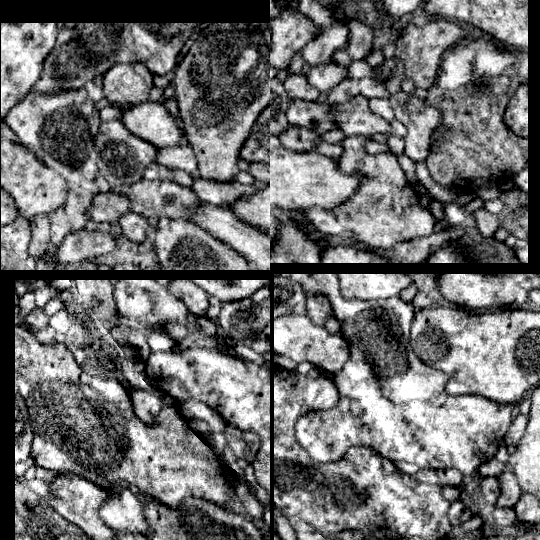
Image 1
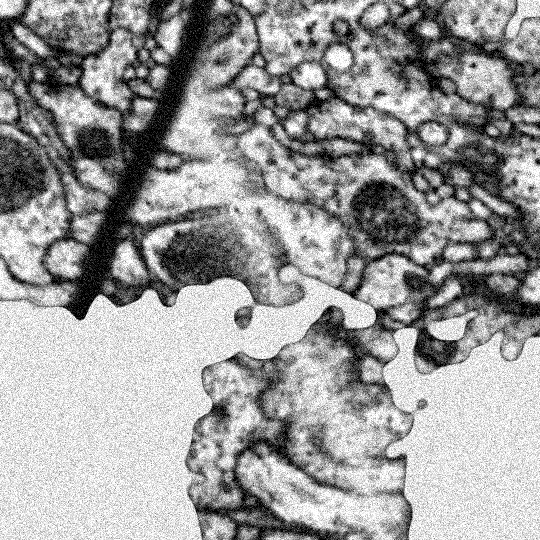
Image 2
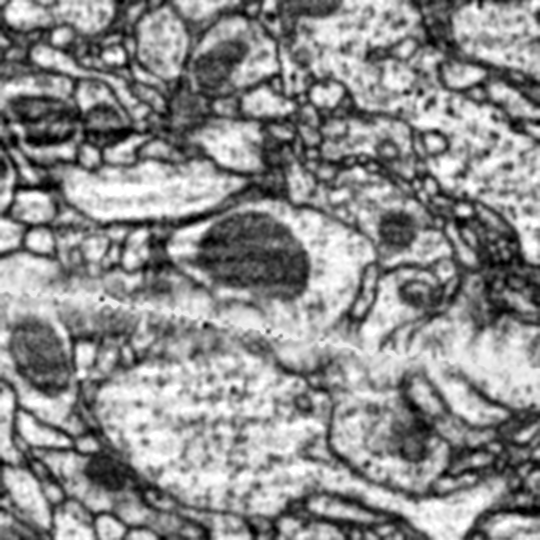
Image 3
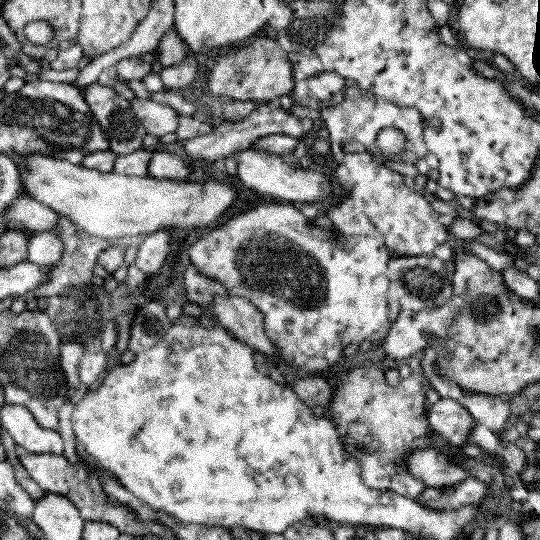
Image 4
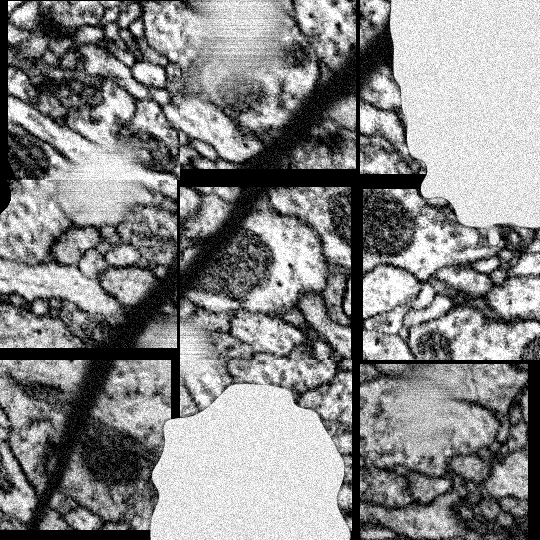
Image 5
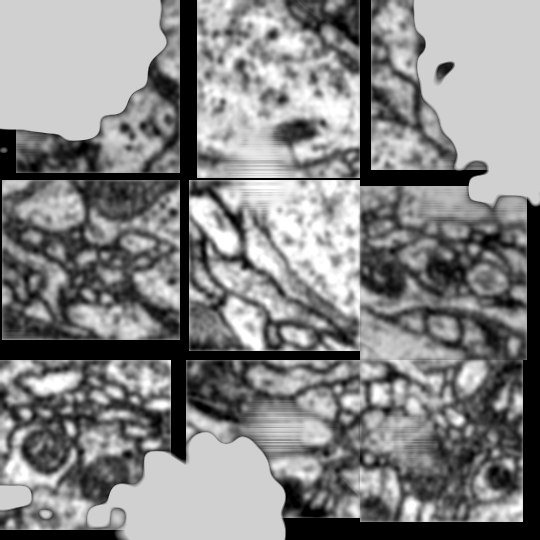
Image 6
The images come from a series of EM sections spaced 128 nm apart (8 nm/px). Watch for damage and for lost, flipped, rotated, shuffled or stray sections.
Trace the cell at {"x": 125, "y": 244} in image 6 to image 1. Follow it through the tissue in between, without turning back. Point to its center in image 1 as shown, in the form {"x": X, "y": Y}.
{"x": 326, "y": 77}

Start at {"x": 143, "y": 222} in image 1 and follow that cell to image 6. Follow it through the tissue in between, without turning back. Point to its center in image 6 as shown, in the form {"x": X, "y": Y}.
{"x": 415, "y": 321}

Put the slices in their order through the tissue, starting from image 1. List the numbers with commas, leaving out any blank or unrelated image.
1, 5, 2, 3, 4, 6

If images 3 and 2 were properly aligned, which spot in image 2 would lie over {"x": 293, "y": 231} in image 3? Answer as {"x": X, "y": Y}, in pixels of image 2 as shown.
{"x": 275, "y": 218}

